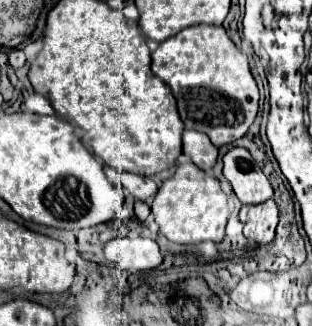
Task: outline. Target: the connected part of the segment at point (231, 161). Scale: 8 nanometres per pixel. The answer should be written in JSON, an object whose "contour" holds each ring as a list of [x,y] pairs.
{"contour":[[[242,147],[230,149],[224,155],[224,177],[244,205],[258,205],[272,197],[270,181]]]}

